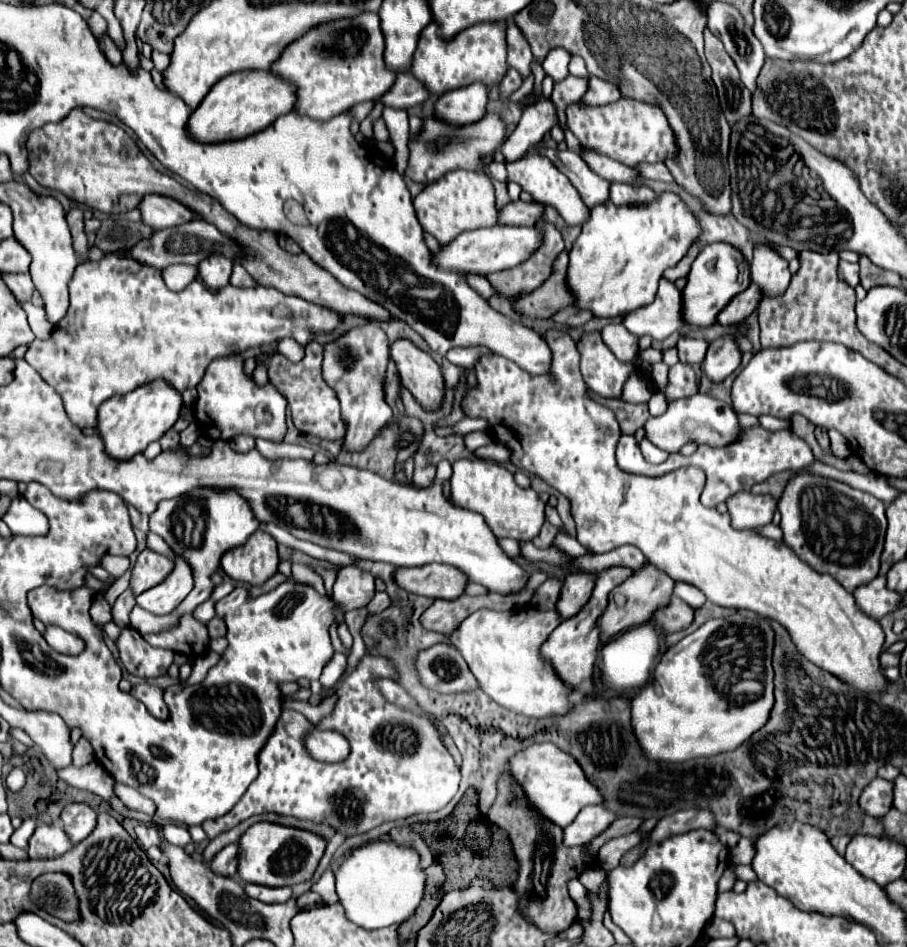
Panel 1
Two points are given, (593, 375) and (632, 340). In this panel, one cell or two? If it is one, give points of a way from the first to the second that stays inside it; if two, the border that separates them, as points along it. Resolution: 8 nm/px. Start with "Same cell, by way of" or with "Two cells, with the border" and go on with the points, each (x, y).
Two cells, with the border (601, 331), (602, 339), (606, 342), (606, 345), (608, 345), (608, 347), (612, 350), (612, 353), (614, 353), (614, 355), (620, 361), (633, 361)

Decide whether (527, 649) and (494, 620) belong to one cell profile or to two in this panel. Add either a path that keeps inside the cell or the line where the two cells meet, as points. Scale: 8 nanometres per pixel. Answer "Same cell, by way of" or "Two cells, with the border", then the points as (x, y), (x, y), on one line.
Same cell, by way of (512, 641)

